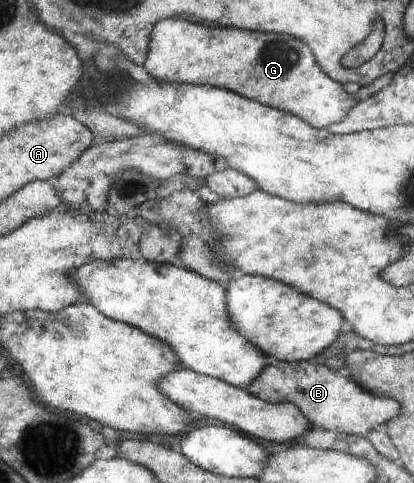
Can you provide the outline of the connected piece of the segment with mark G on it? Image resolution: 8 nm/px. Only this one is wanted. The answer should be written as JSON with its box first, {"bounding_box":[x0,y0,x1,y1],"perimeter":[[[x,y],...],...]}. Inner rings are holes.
{"bounding_box":[144,18,358,129],"perimeter":[[[172,18],[164,20],[164,24],[158,24],[155,28],[151,40],[151,54],[144,67],[160,82],[190,82],[226,88],[230,92],[260,100],[262,104],[292,113],[317,129],[327,129],[331,124],[344,120],[350,108],[358,102],[356,93],[348,93],[342,83],[332,80],[332,77],[320,68],[310,48],[302,40],[282,34],[248,32],[238,28],[208,28],[192,24],[182,18]]]}

